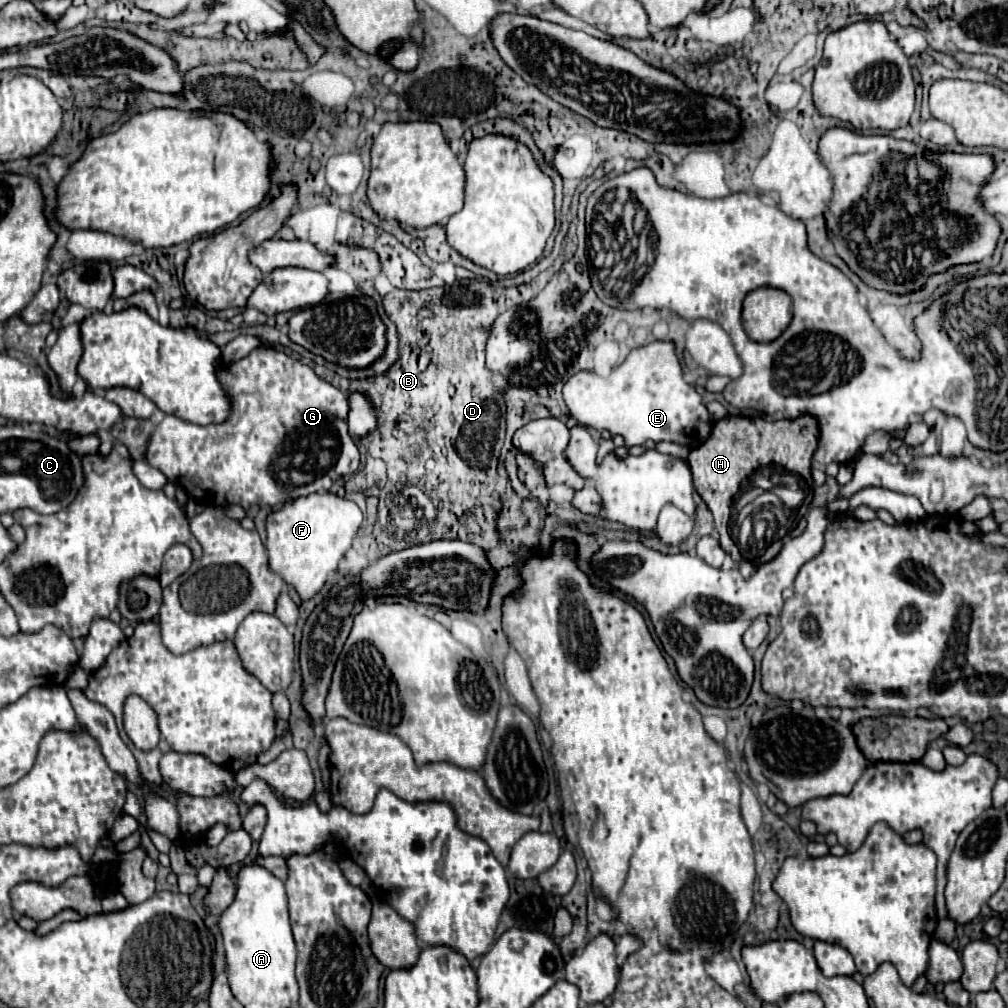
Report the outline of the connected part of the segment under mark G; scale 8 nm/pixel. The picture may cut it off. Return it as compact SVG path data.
M259 348L259 350L253 350L247 358L241 358L239 362L233 362L231 366L223 366L219 370L219 380L223 382L223 386L227 386L227 394L233 402L233 412L231 412L231 418L227 418L227 422L197 426L197 424L191 424L187 420L181 420L177 416L167 414L163 418L163 422L157 426L157 430L151 438L149 450L147 450L147 462L153 468L161 470L171 482L179 484L187 492L187 496L191 496L193 500L197 500L205 506L229 506L229 504L239 504L243 508L261 506L261 504L277 506L277 504L283 504L287 500L295 500L299 496L307 496L307 494L313 494L313 492L327 492L327 490L331 490L335 480L339 480L341 476L349 476L359 468L359 450L357 450L355 442L351 442L351 436L347 434L347 398L339 388L335 388L329 382L321 380L309 366L305 366L299 360L287 356L285 352Z

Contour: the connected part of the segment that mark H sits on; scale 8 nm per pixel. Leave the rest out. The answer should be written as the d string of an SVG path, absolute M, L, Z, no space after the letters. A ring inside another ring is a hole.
M725 416L713 424L713 432L707 442L691 450L687 462L693 472L693 484L699 496L707 502L709 510L715 516L715 526L721 534L721 546L729 552L729 508L735 490L755 466L767 466L771 462L795 470L801 478L811 480L811 458L817 450L817 432L811 428L801 428L801 422L795 420L765 420L749 416Z

